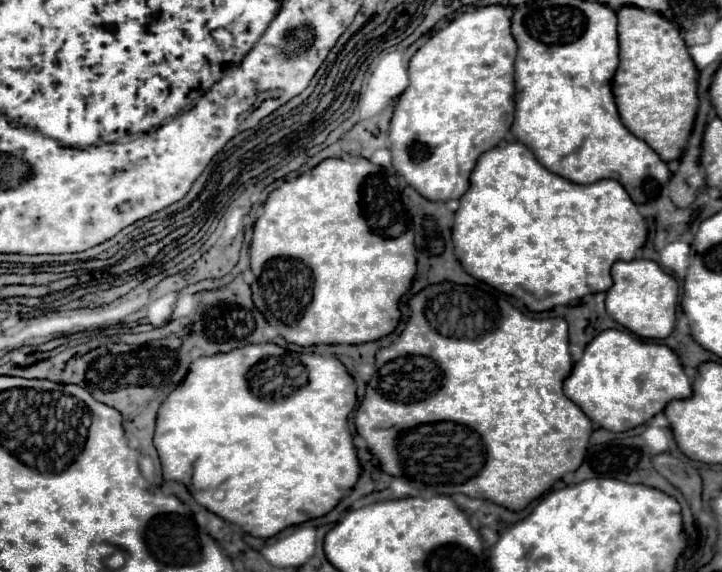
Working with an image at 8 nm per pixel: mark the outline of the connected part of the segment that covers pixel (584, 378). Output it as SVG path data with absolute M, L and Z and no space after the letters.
M605 330L595 336L591 344L587 344L583 358L573 366L571 376L565 380L565 394L601 428L609 432L627 432L663 412L671 400L691 398L693 388L677 354L671 348L655 342L641 342L627 330Z

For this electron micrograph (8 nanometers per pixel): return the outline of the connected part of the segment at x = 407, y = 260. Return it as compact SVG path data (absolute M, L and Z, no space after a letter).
M327 158L313 170L297 176L295 180L283 182L277 190L273 190L263 204L263 214L255 222L253 242L251 242L251 270L255 274L253 282L253 302L257 310L265 316L265 320L289 342L297 346L315 346L315 344L365 344L379 340L391 334L399 320L399 298L411 288L411 282L417 274L417 258L413 244L413 222L409 212L409 198L405 196L405 182L395 174L389 174L385 168L371 164L365 158L359 160L343 160L343 158Z

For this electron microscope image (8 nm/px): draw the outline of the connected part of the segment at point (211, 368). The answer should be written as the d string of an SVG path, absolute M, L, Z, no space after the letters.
M257 344L257 346L243 346L241 350L231 350L229 354L215 354L209 358L197 358L193 366L189 366L187 378L169 394L169 398L161 404L159 416L157 416L157 428L155 428L155 446L163 464L163 476L169 480L179 480L187 486L191 496L205 506L207 510L215 512L227 522L237 524L247 534L255 538L273 538L287 526L303 524L311 518L319 518L329 514L345 494L353 490L361 476L361 464L357 458L357 450L353 446L353 436L347 426L347 416L357 404L357 386L349 370L339 362L331 360L327 356L317 354L299 354L289 352L277 344Z

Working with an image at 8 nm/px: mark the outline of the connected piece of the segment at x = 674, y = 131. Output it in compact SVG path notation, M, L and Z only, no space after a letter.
M623 6L619 12L619 68L613 78L613 92L619 108L619 116L625 128L635 134L639 140L647 142L661 160L669 162L681 158L687 140L693 130L693 122L697 116L697 68L689 56L685 40L681 38L681 30L663 18L657 12L641 10L637 6Z

